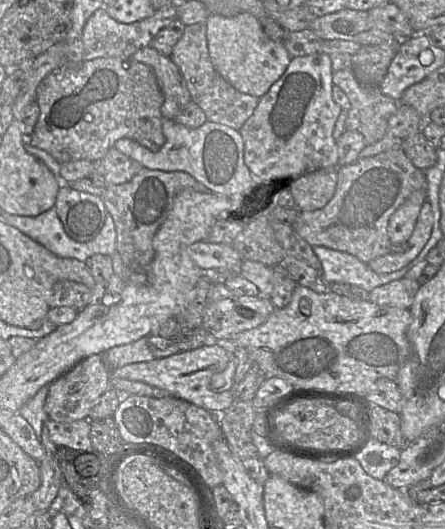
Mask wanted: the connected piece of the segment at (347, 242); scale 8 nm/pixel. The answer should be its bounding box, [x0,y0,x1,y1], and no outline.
[293,146,427,263]

